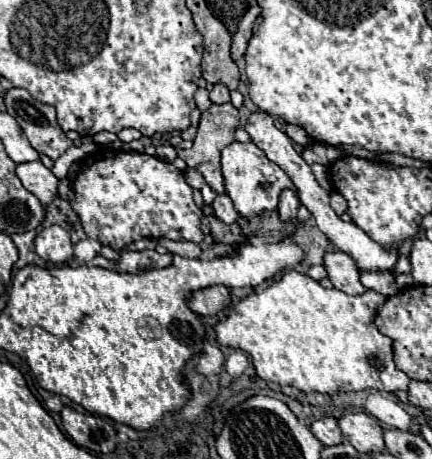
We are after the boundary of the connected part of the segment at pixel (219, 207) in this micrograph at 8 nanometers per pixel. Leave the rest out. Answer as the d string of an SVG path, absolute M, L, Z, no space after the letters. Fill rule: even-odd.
M226 194L224 196L216 196L216 200L214 200L214 214L224 224L234 224L238 220L238 212L234 210L232 200Z

